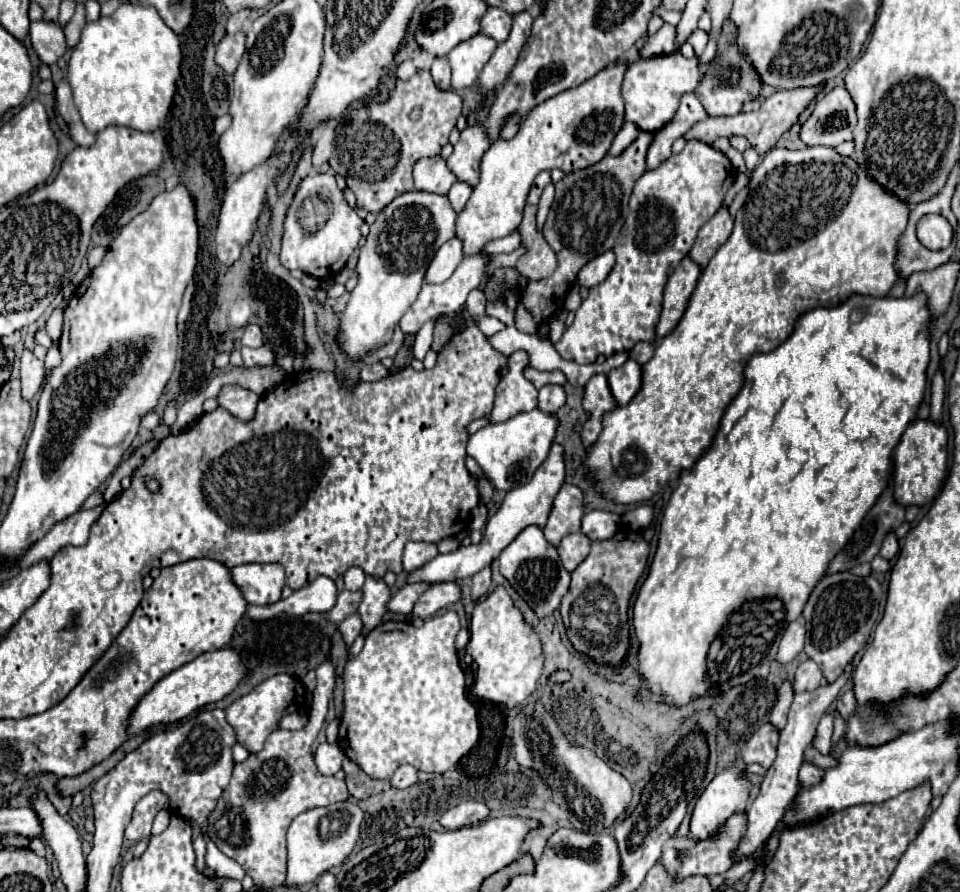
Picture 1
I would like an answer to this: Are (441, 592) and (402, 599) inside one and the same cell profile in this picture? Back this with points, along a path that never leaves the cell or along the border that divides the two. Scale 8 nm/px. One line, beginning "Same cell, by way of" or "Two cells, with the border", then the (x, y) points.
Two cells, with the border (410, 617), (412, 609), (414, 608), (416, 601), (418, 600), (418, 597), (422, 595), (422, 593), (424, 593), (426, 589), (430, 588), (430, 584)

